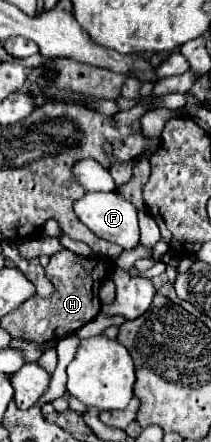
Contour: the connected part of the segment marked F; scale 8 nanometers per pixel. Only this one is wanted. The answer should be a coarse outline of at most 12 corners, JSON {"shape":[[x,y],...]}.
{"shape":[[120,193],[74,203],[100,239],[130,251],[140,243],[136,207]]}

